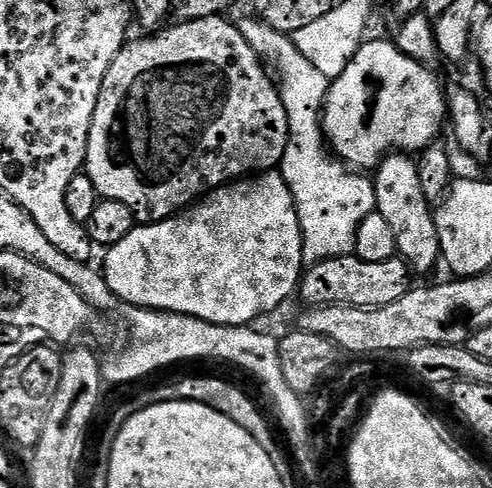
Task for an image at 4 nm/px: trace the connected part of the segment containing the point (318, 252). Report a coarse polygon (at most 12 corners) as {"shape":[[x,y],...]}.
{"shape":[[260,19],[241,34],[273,60],[289,138],[279,171],[311,266],[356,250],[373,177],[327,148],[331,79]]}

